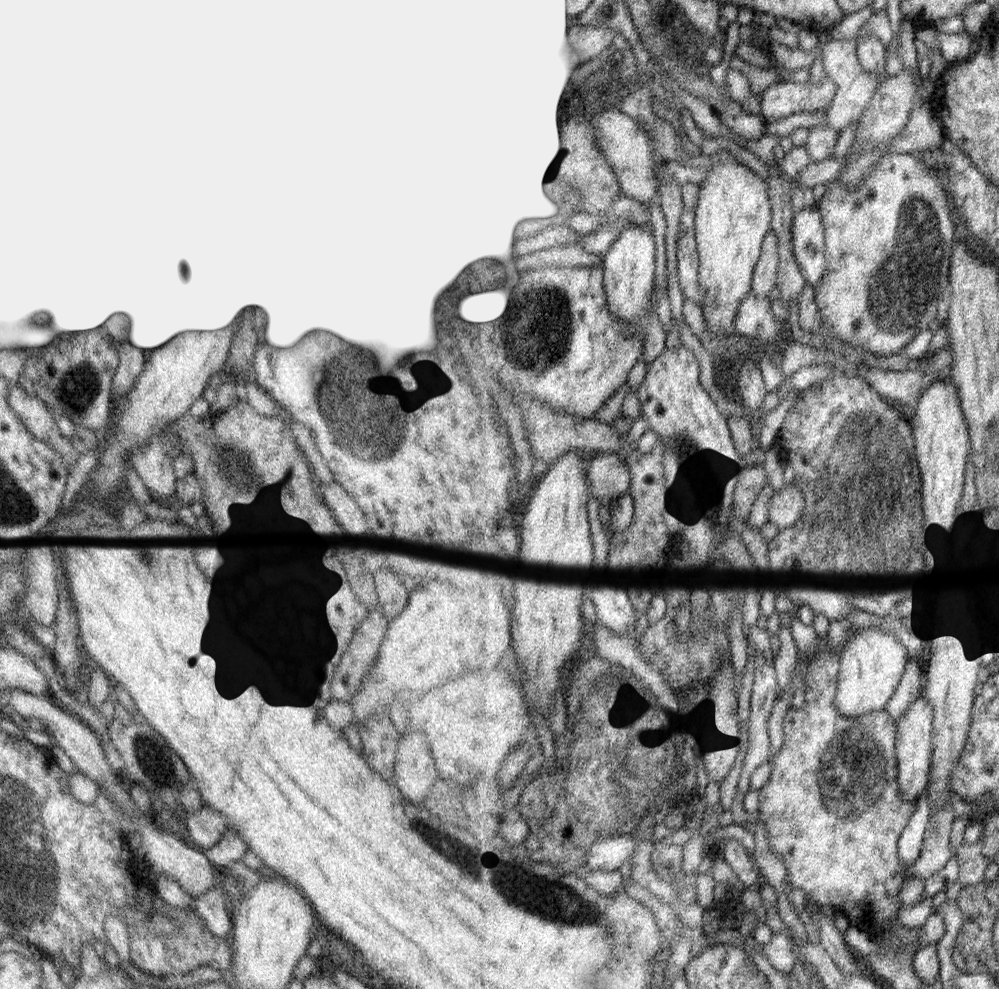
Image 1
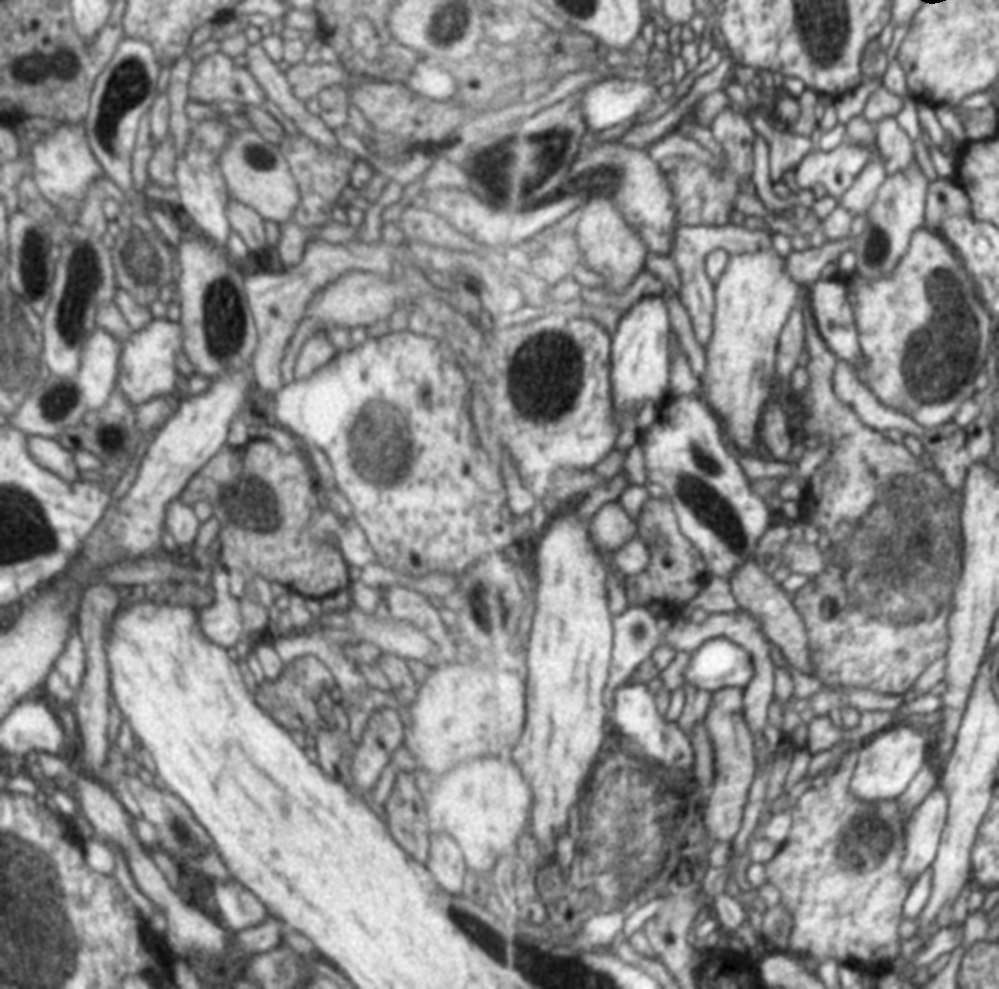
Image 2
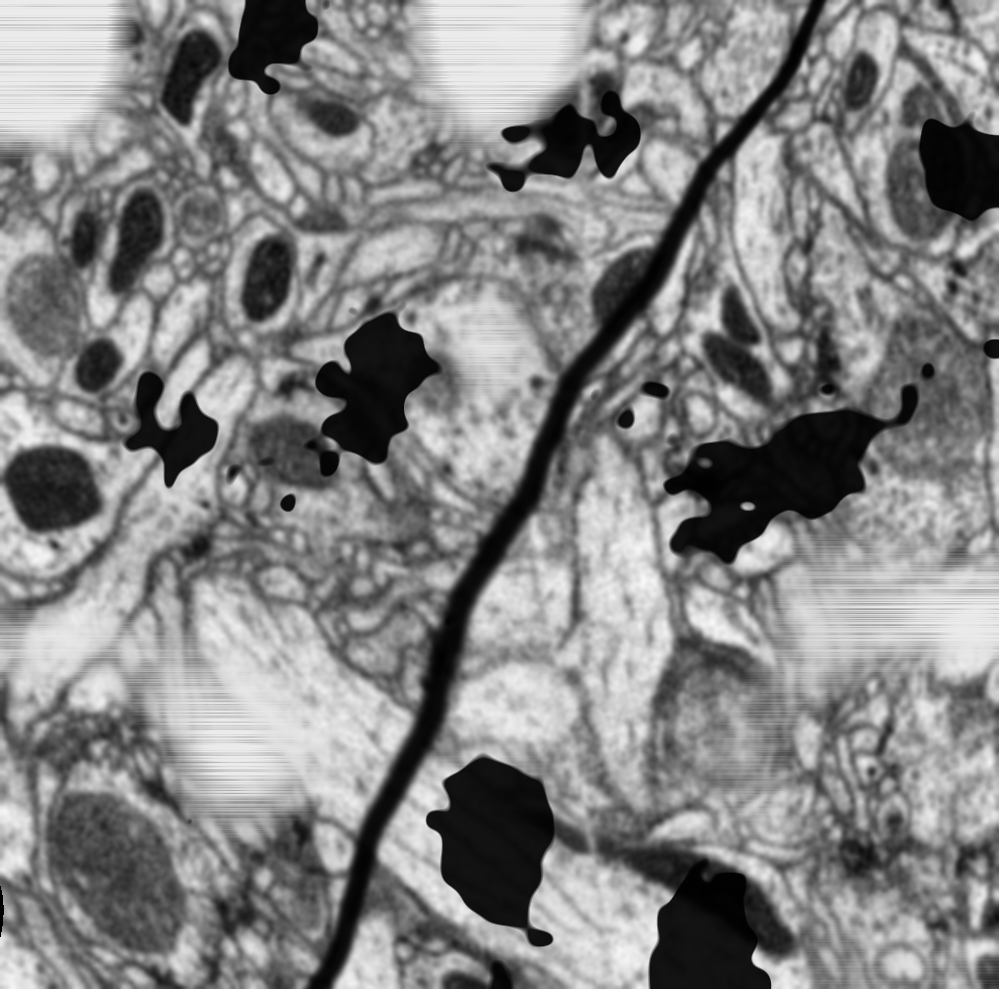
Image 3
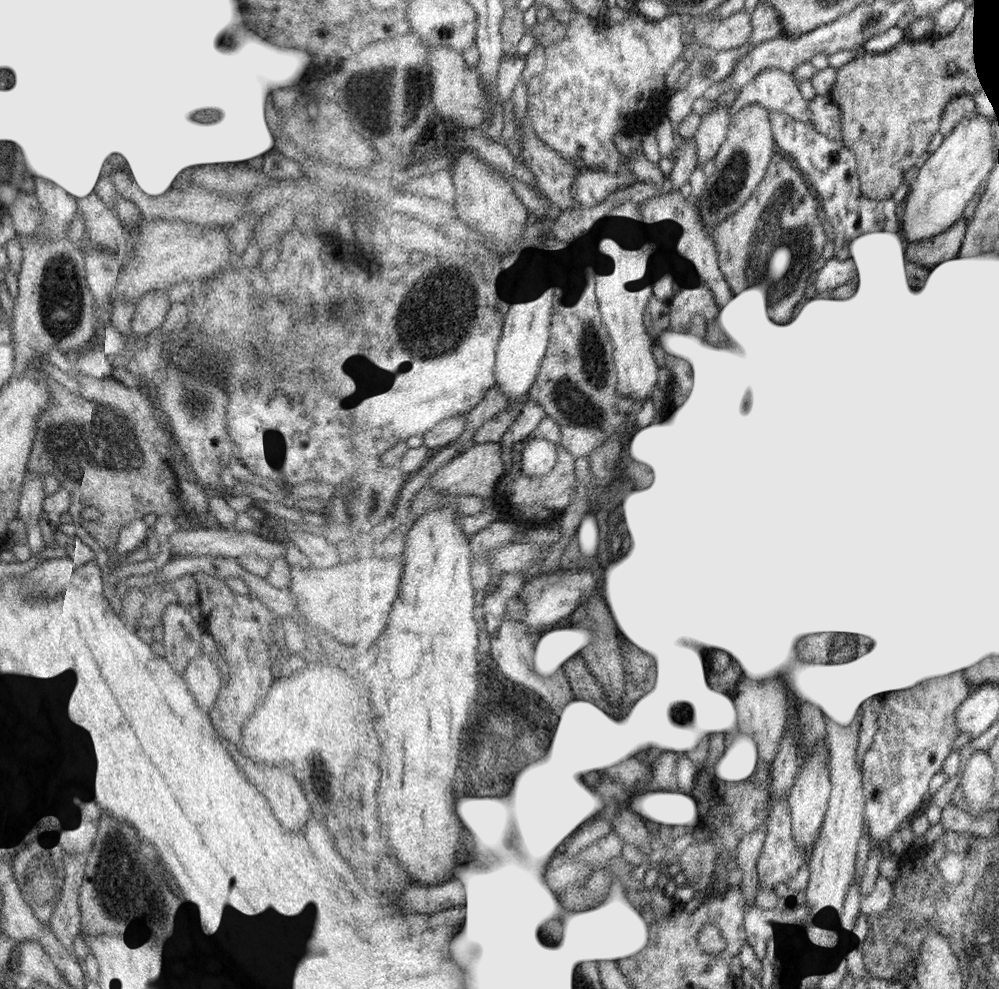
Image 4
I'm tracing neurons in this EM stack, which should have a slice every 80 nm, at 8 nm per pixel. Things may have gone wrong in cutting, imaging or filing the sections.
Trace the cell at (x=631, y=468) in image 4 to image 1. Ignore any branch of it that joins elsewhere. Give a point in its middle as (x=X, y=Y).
(x=789, y=506)

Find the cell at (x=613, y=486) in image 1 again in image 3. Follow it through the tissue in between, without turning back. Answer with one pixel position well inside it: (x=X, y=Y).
(x=642, y=421)

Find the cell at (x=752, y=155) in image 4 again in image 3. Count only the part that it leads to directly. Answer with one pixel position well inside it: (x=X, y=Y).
(x=868, y=72)

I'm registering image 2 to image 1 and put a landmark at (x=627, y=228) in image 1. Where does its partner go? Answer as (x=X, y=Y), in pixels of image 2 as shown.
(x=646, y=288)

